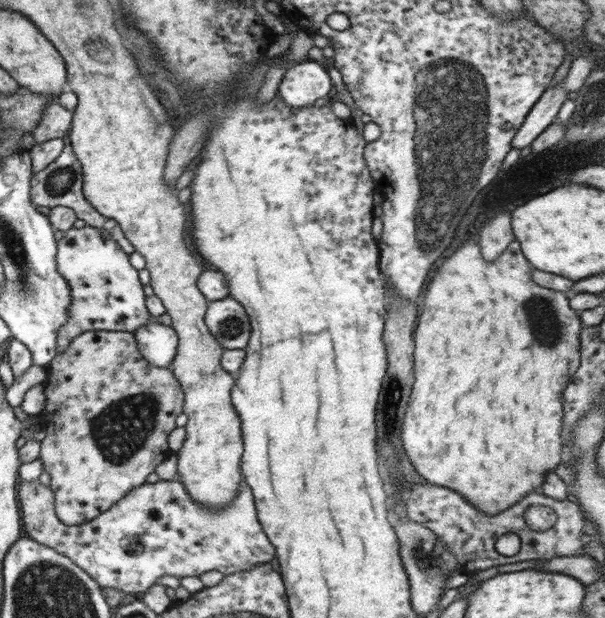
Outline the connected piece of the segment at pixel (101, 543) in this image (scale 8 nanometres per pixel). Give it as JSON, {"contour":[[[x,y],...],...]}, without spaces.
{"contour":[[[161,480],[146,483],[132,489],[122,500],[100,514],[99,517],[81,525],[68,526],[55,510],[55,491],[40,481],[25,482],[19,488],[26,534],[44,546],[54,547],[60,554],[67,555],[76,562],[76,566],[85,571],[100,586],[116,588],[128,594],[146,592],[162,576],[200,576],[210,570],[218,570],[224,575],[250,570],[252,567],[269,563],[275,557],[275,548],[263,531],[257,517],[252,491],[242,482],[237,495],[223,508],[212,509],[193,501],[185,486],[178,480]]]}

